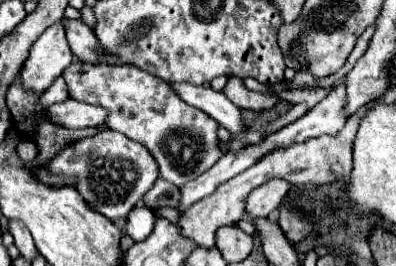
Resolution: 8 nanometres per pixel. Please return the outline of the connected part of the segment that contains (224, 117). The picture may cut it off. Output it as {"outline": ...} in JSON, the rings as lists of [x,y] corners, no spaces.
{"outline":[[[170,83],[172,91],[180,95],[180,99],[188,105],[194,105],[224,125],[232,137],[240,139],[246,145],[246,127],[240,117],[240,109],[222,93],[214,89],[206,89],[192,83]]]}

